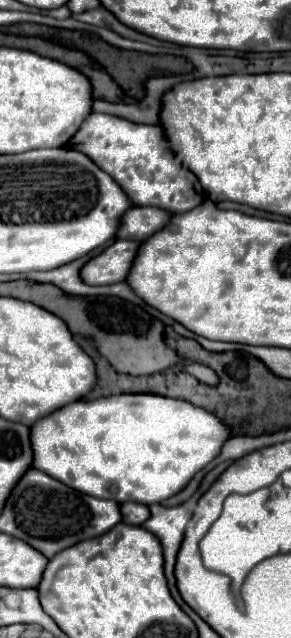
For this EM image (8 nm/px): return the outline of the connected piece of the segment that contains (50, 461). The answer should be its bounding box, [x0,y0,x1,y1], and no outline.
[32,394,230,504]

